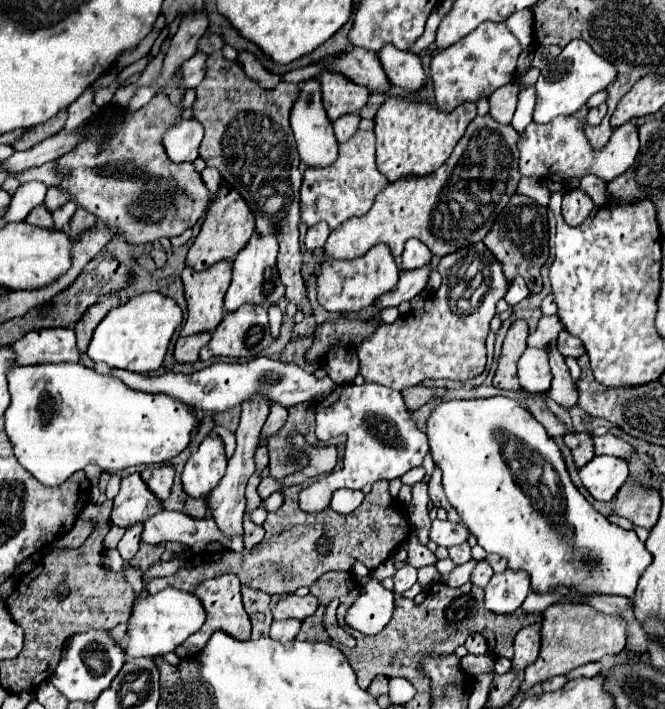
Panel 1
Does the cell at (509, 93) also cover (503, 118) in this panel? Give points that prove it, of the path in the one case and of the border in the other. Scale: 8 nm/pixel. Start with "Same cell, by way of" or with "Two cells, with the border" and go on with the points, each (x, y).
Same cell, by way of (503, 105)

